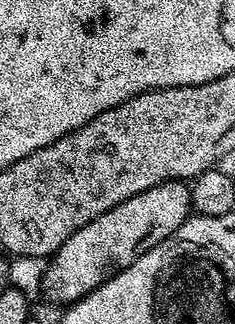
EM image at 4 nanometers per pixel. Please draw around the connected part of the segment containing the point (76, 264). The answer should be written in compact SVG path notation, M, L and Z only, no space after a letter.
M183 181L162 183L145 193L137 193L137 197L129 197L129 201L121 201L121 205L77 229L77 233L50 256L43 278L42 298L51 303L70 305L93 293L93 289L133 265L137 257L168 239L192 211L191 189Z

